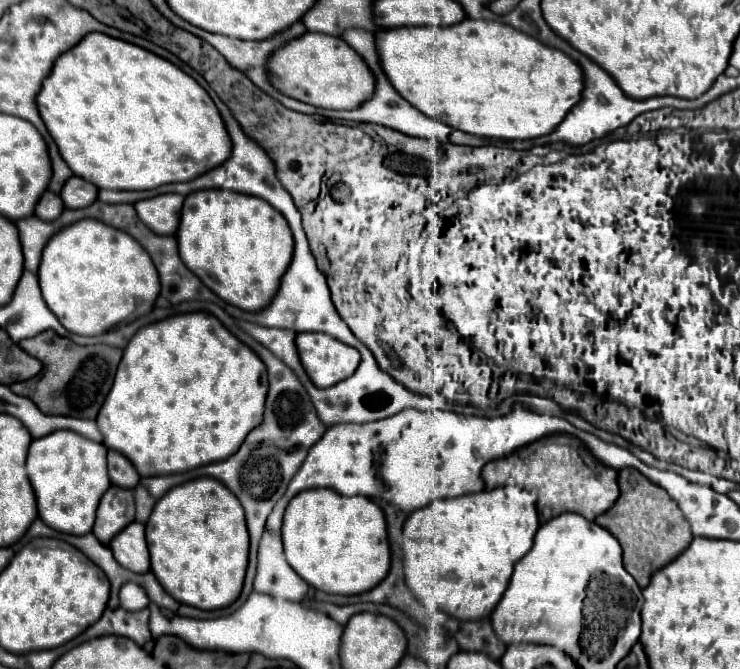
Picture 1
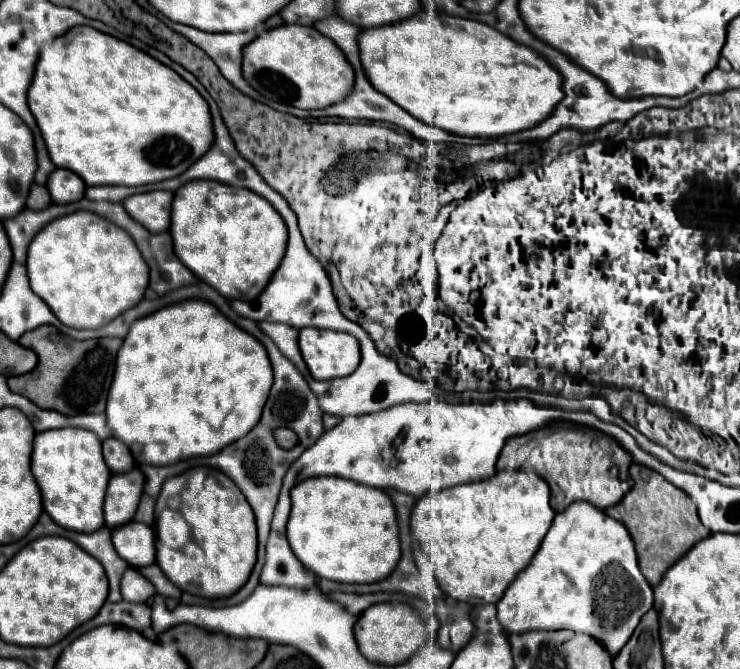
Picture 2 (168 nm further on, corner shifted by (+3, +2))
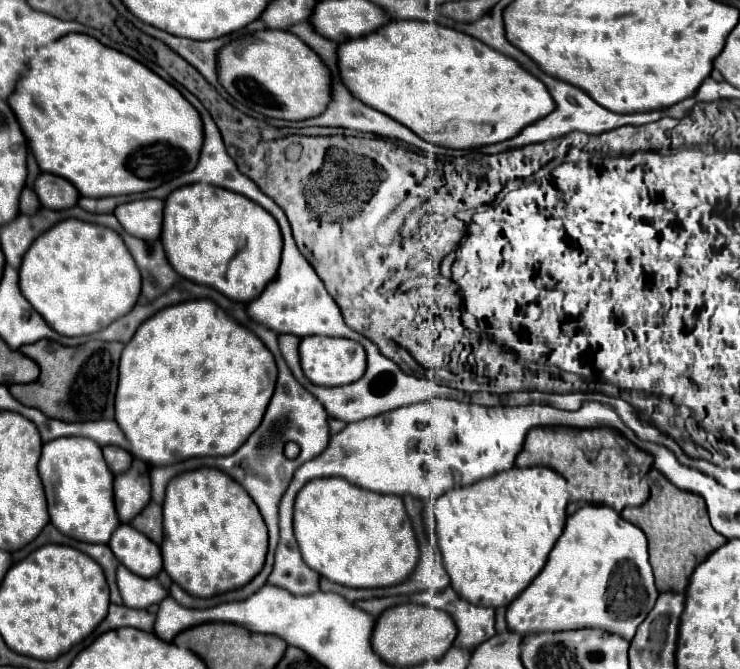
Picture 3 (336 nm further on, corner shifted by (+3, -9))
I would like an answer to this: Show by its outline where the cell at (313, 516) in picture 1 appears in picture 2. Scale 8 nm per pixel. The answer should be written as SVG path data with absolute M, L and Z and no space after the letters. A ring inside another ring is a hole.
M321 476L307 478L299 482L291 490L291 516L287 524L287 538L295 552L295 556L317 576L337 580L337 582L377 582L387 578L399 558L401 558L401 542L399 542L399 524L395 506L385 490L377 490L347 478L339 476Z

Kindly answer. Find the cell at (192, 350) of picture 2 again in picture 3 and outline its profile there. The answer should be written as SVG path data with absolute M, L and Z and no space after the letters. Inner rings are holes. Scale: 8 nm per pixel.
M209 299L177 303L143 321L125 345L119 363L115 421L131 445L131 455L151 467L173 465L189 457L229 455L259 427L275 391L275 379L277 367L271 351L219 305Z

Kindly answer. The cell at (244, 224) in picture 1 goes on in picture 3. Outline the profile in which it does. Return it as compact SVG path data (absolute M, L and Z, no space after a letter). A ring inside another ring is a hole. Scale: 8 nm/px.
M207 183L175 189L165 201L161 243L171 267L185 279L209 285L225 297L249 303L277 275L283 239L277 221L261 205Z

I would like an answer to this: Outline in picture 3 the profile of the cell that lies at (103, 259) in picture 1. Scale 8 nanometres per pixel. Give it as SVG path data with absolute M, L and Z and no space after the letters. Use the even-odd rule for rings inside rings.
M67 219L33 241L19 269L19 287L51 329L77 337L97 333L127 315L139 299L141 273L113 229Z

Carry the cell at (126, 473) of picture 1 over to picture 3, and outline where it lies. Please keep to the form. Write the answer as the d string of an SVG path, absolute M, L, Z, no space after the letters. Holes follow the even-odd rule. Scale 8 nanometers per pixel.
M113 445L103 447L103 457L105 457L105 463L107 463L107 467L111 469L113 475L125 473L133 463L133 457L131 457L129 451L125 451L121 447L113 447Z

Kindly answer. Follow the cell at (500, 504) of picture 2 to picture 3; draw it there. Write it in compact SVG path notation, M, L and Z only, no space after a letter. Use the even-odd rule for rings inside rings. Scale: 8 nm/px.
M547 467L509 469L497 473L473 487L447 491L427 507L427 515L435 519L433 531L443 555L443 567L451 579L455 593L479 607L507 607L543 569L549 551L559 539L565 525L567 483L561 475Z

